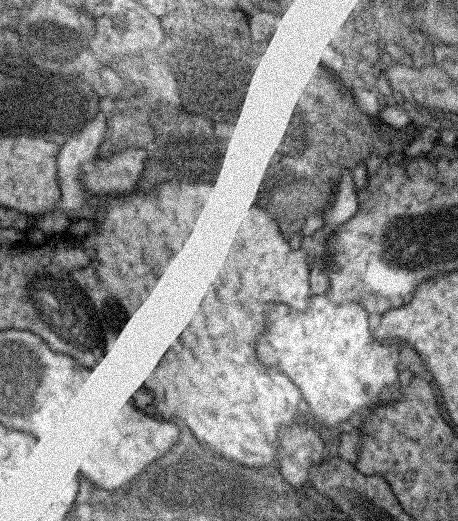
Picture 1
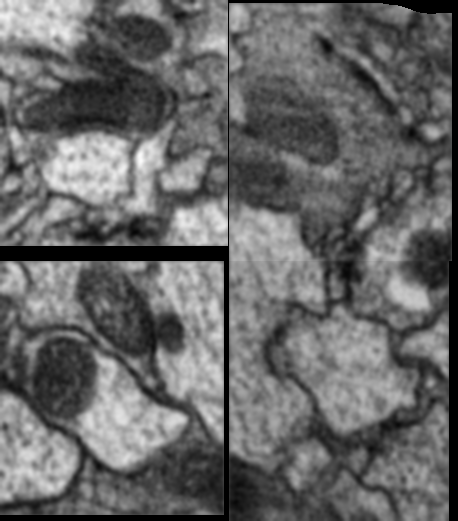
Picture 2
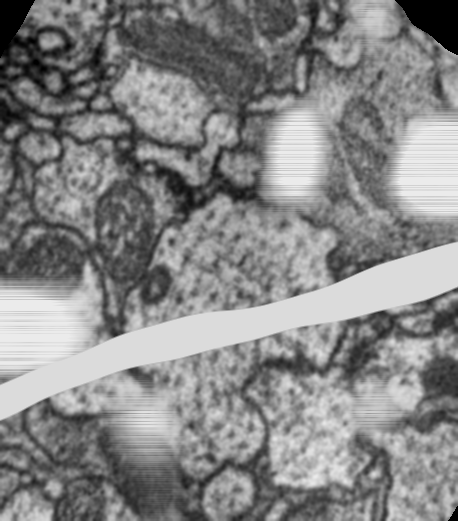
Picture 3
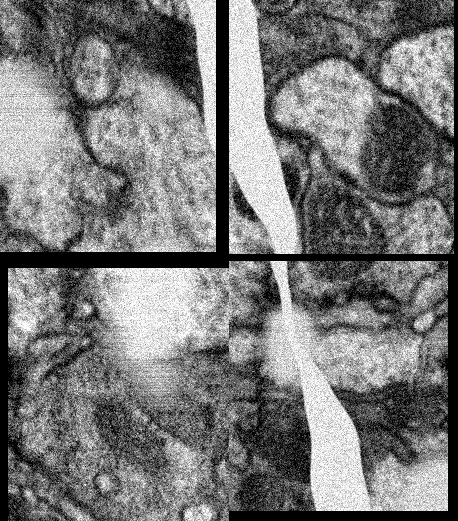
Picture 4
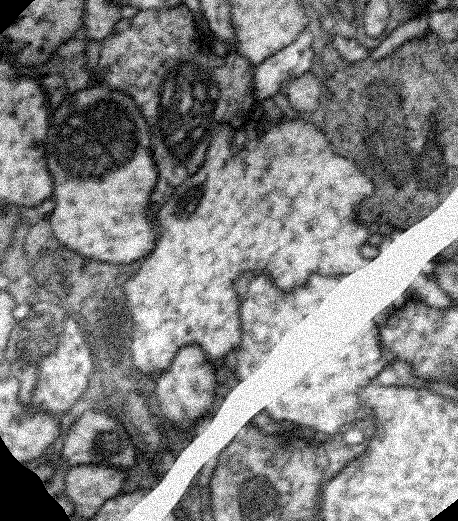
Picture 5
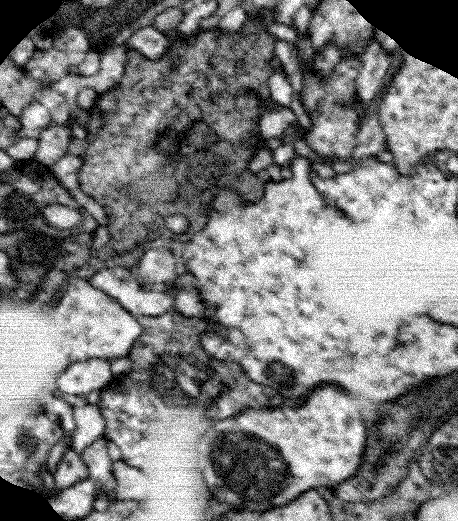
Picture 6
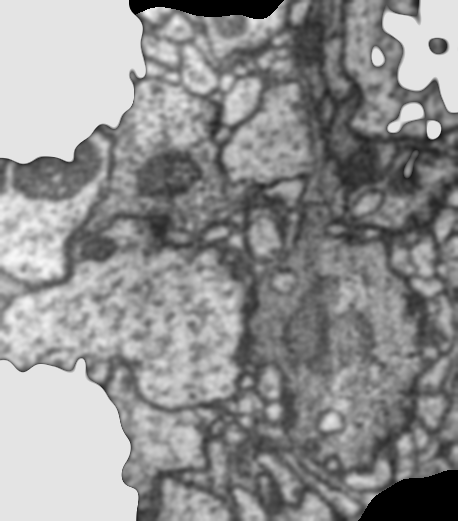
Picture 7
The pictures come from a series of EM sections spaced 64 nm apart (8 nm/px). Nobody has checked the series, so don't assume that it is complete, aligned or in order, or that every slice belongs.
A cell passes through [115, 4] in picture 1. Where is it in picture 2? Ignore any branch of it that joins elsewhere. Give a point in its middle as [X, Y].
[215, 32]

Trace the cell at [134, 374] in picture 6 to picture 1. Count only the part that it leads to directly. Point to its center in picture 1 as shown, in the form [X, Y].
[25, 287]

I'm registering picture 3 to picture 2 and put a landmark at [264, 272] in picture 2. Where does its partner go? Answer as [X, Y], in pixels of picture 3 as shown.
[277, 275]

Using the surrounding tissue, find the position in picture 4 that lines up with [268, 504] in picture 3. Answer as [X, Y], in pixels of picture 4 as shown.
[63, 90]

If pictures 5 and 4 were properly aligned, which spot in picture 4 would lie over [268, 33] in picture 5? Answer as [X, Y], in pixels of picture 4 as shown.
[322, 351]

